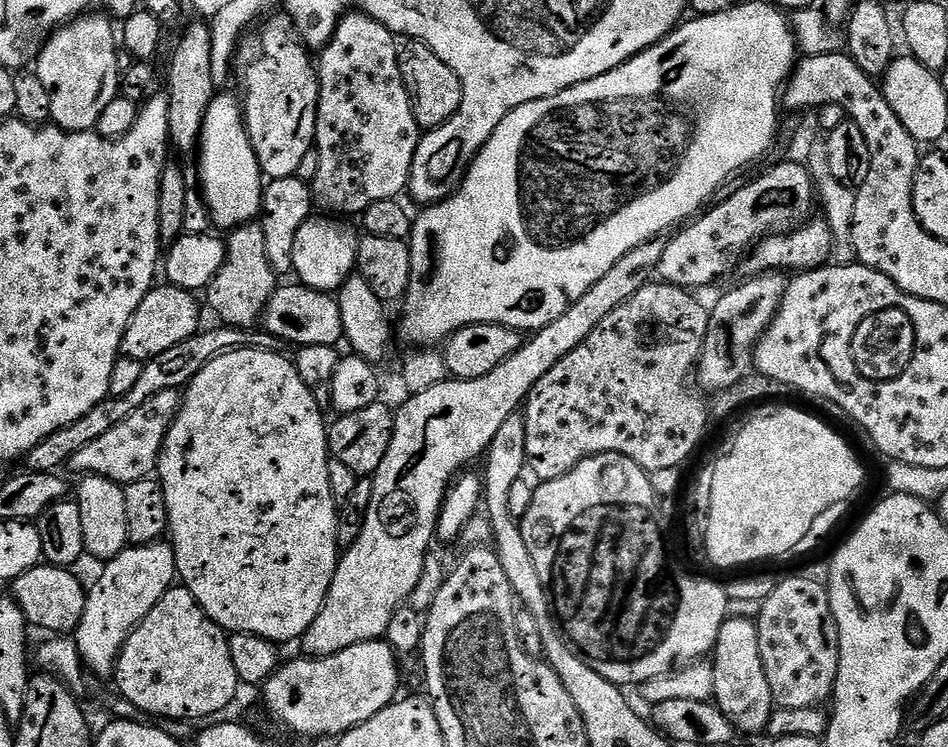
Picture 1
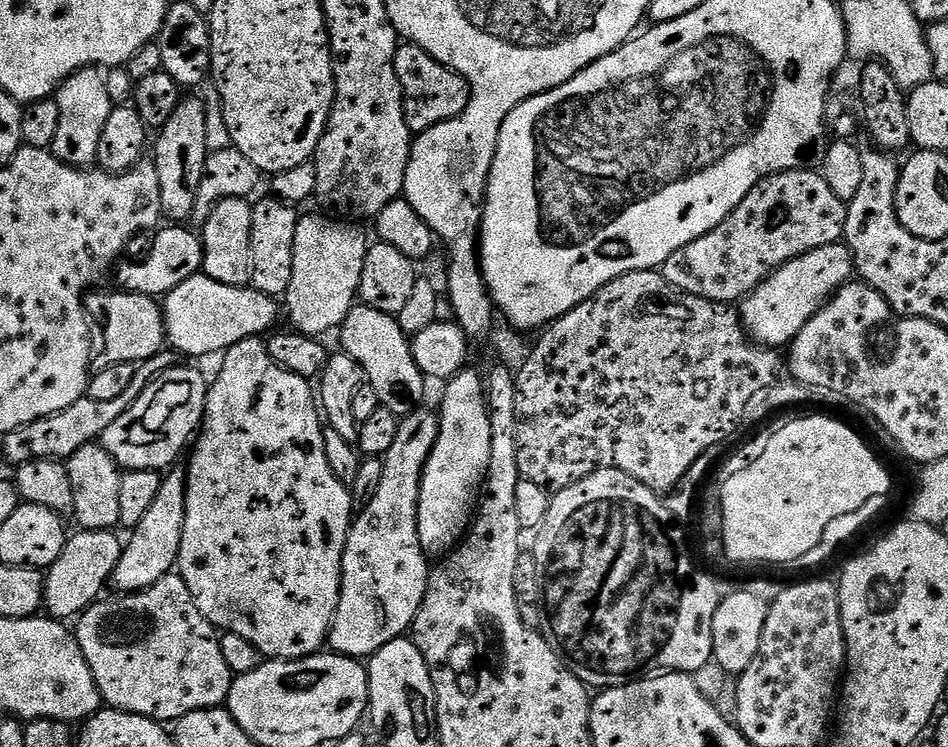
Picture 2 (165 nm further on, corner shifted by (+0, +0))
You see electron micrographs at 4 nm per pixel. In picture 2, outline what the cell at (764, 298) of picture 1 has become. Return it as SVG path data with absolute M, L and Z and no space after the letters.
M831 244L830 246L818 246L818 250L810 250L793 260L787 260L777 272L772 272L759 284L750 295L744 297L739 305L740 318L744 322L749 335L757 344L777 350L791 345L792 339L818 314L818 310L827 304L829 298L843 285L849 283L854 276L852 252L847 244Z

